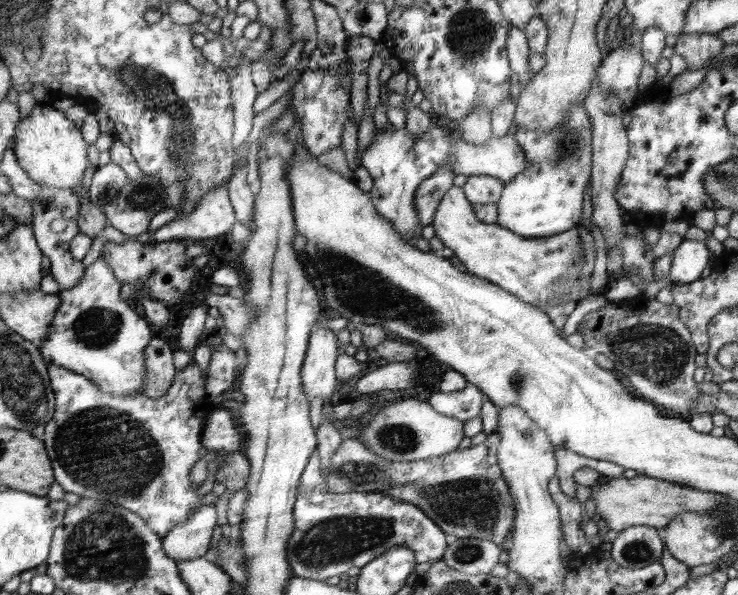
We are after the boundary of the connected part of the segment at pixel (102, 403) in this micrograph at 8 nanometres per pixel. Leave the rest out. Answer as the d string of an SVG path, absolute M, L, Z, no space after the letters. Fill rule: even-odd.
M191 360L189 365L187 365L185 368L183 368L178 375L176 375L175 382L172 382L171 390L168 390L166 395L162 395L158 398L152 398L149 396L146 396L144 393L132 393L132 395L122 395L122 396L116 396L112 395L112 393L104 392L103 389L99 387L93 380L88 380L88 377L82 376L80 373L72 372L72 370L68 370L68 368L62 368L62 366L56 365L56 364L47 364L48 372L50 373L50 379L51 379L51 387L55 389L55 416L51 420L50 423L45 424L45 435L43 443L47 447L47 453L48 456L51 457L52 465L54 466L54 472L55 472L55 480L62 486L62 488L65 490L65 492L74 492L74 494L78 494L78 496L86 497L86 498L92 498L96 500L103 500L103 501L111 501L112 504L120 505L122 508L127 508L128 510L134 511L135 513L138 513L147 523L150 525L152 531L155 533L158 533L161 537L165 537L168 534L168 531L172 530L172 527L176 525L180 525L180 523L184 523L188 517L192 514L196 514L196 510L199 510L199 502L201 506L201 495L197 494L197 489L200 487L200 485L196 485L196 488L192 486L192 482L190 482L190 478L188 478L188 472L190 472L190 468L192 468L192 464L196 462L196 460L200 460L206 454L206 446L203 444L203 430L204 427L207 424L208 419L208 411L211 411L214 409L213 401L210 399L208 400L208 392L207 392L207 376L206 372L203 370L200 370L198 364L195 363L194 360Z

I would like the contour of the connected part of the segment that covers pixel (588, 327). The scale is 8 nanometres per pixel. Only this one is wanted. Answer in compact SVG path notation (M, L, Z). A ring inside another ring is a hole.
M638 292L638 298L626 298L602 306L600 309L587 313L582 323L578 325L577 332L584 338L584 344L594 353L602 354L614 362L614 369L622 372L622 376L628 378L636 392L644 400L651 400L654 404L660 404L671 414L686 414L686 408L692 400L692 394L698 392L698 384L694 382L694 350L693 341L690 340L690 330L687 325L680 322L678 306L674 303L662 304L654 298L644 296L644 292Z

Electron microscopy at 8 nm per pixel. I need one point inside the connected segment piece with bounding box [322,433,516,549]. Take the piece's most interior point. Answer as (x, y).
(465, 492)

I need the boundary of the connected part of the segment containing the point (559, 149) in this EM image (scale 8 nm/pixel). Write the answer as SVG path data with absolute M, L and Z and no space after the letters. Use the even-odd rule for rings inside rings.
M574 104L563 128L546 135L530 129L512 133L527 154L528 168L505 183L496 205L496 224L527 238L548 238L580 223L584 192L594 168L591 121L583 104Z

